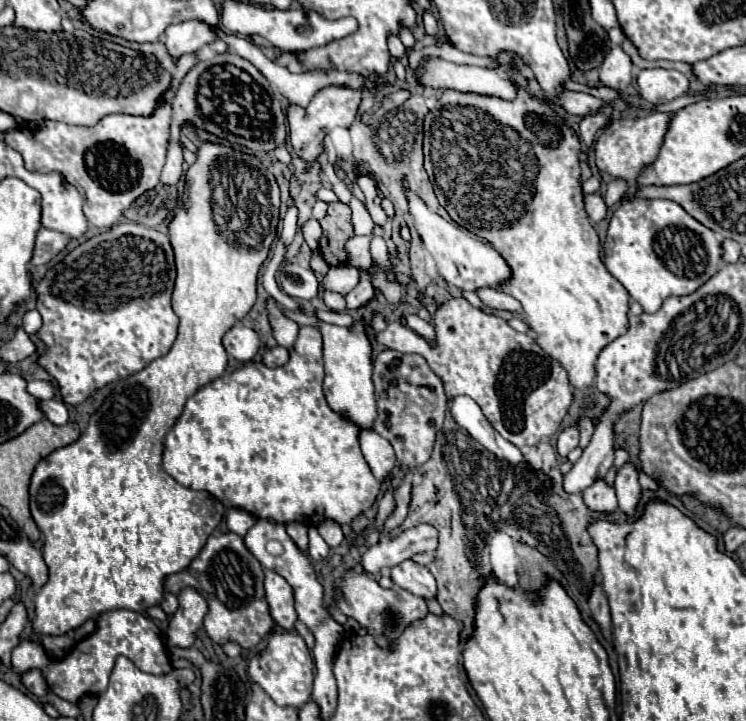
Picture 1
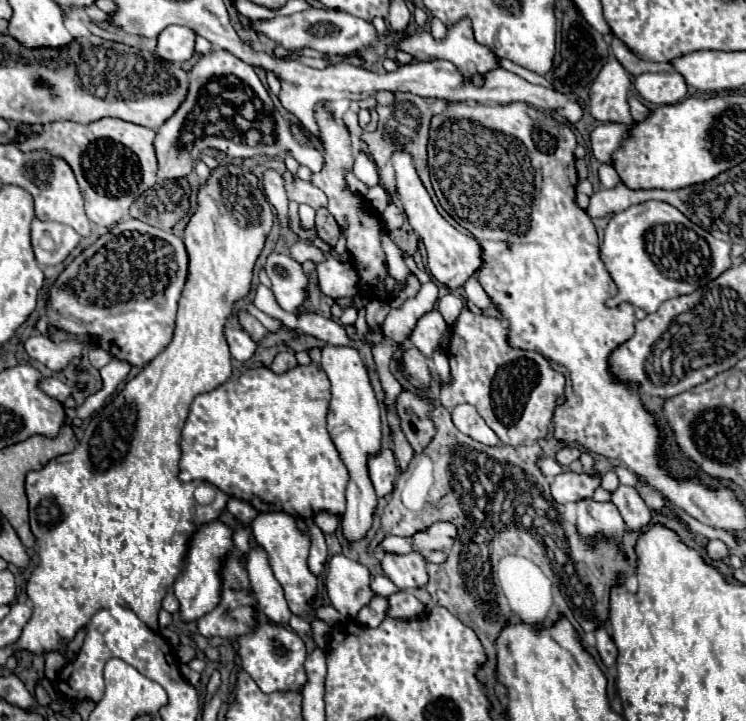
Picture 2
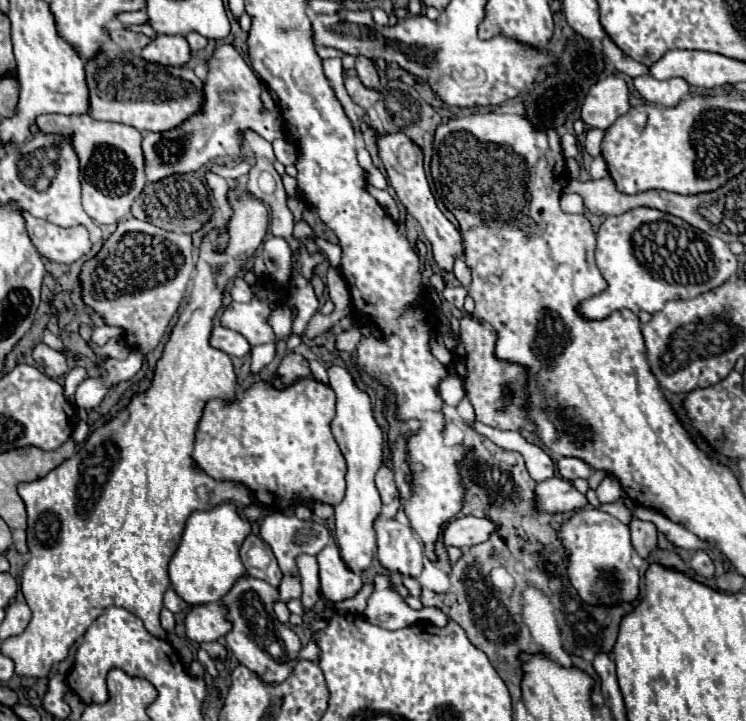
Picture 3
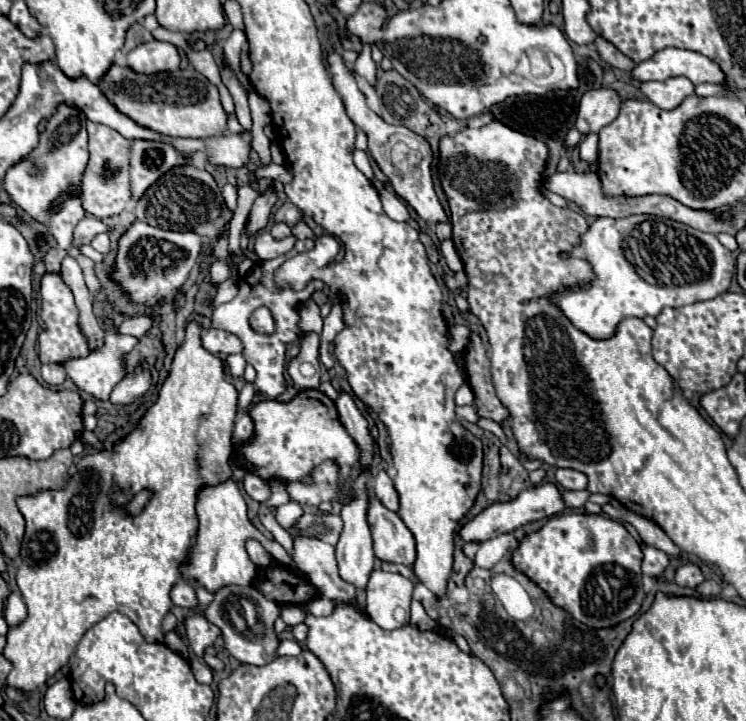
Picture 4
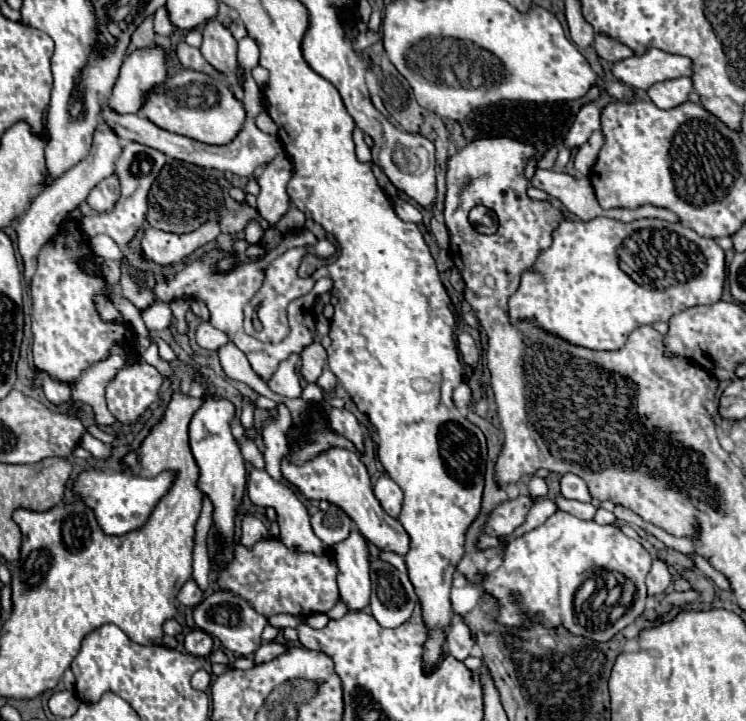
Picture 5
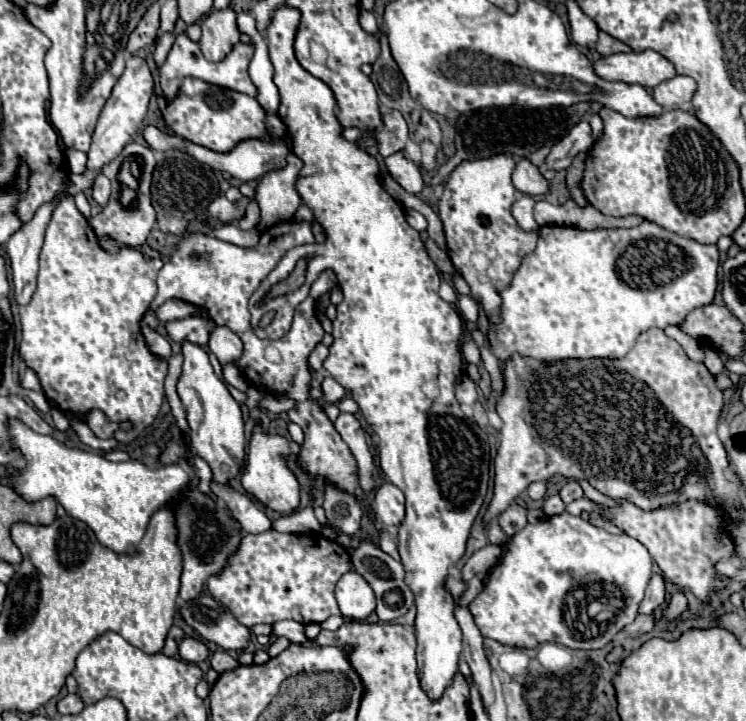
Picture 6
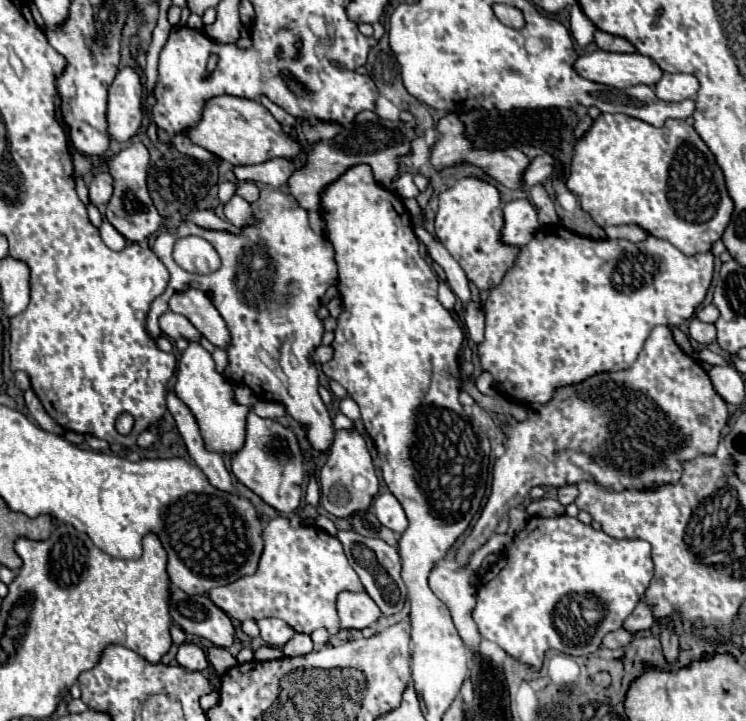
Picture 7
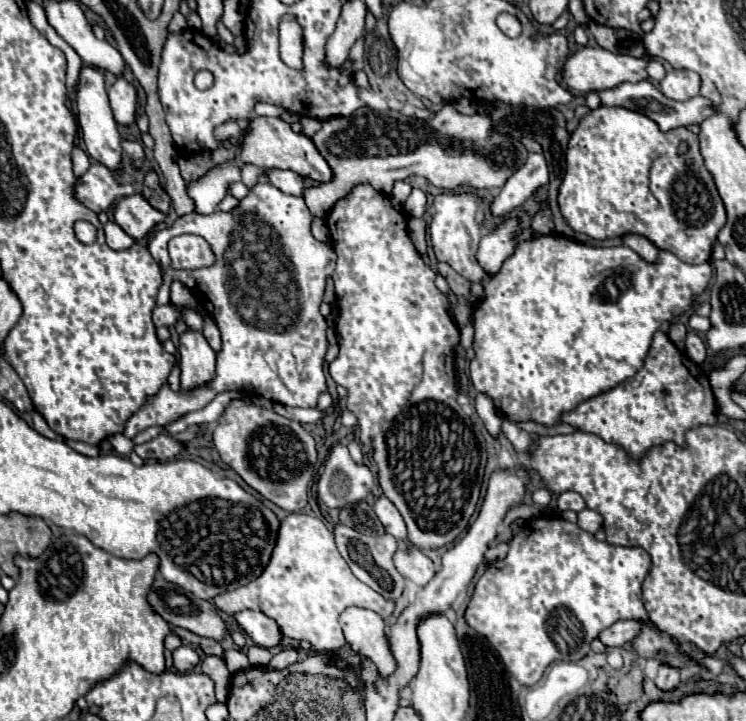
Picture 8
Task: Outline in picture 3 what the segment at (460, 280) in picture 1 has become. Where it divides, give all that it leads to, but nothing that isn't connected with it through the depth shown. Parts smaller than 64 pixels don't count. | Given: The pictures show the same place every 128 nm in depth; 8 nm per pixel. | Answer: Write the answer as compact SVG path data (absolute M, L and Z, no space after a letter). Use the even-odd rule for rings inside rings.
M404 132L376 134L376 144L378 144L378 156L384 162L384 168L388 172L386 174L388 182L394 188L398 200L406 206L408 214L412 214L420 222L426 238L432 244L432 252L434 252L436 264L442 270L450 272L452 264L454 264L454 258L458 254L462 254L462 238L460 238L460 232L456 230L456 226L436 206L436 200L434 200L434 196L430 192L430 186L428 186L428 180L426 180L426 172L424 172L424 166L422 166L424 164L422 150Z

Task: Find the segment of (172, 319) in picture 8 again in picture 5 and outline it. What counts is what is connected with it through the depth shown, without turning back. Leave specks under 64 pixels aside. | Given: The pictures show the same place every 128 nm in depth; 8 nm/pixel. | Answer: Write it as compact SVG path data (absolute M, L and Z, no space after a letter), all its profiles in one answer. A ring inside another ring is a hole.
M202 322L196 328L196 342L206 350L218 350L218 346L224 346L228 342L228 336L222 330L214 328L210 322Z

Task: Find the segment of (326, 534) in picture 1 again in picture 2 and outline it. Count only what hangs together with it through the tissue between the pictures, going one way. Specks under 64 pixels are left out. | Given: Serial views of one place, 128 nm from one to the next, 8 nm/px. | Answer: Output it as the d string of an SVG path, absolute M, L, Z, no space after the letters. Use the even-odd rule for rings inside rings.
M320 512L320 514L314 516L314 522L318 524L318 528L320 528L322 532L332 534L332 532L336 530L336 526L338 526L338 516L332 514L332 512Z

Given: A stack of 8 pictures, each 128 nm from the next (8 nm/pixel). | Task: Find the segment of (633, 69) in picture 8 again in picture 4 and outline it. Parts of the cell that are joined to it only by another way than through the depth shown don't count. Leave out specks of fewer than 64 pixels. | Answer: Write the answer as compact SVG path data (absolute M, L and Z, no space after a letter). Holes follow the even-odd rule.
M662 48L652 58L640 62L630 72L636 82L668 80L672 76L686 76L692 84L720 82L724 78L722 70L706 56L680 48Z

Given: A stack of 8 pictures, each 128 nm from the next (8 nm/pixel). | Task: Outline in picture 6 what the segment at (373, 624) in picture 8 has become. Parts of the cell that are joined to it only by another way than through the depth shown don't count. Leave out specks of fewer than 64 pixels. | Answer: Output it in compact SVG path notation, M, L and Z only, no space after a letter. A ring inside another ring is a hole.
M354 570L340 578L336 586L336 600L338 600L340 614L356 622L366 620L376 608L374 592L370 590L368 582Z

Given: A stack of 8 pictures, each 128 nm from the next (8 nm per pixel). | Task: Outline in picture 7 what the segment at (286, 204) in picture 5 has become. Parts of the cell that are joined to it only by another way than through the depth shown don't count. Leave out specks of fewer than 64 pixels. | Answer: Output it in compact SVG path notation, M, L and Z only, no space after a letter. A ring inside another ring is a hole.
M364 110L354 118L352 126L344 128L344 132L328 140L318 140L314 148L310 148L308 164L290 176L288 192L294 194L294 198L298 198L302 208L320 210L322 190L328 184L336 182L348 168L356 164L368 164L374 172L376 182L384 188L390 188L390 182L398 176L400 156L406 156L410 152L412 140L416 138L418 138L418 132L414 126L406 126L402 120L382 120L376 112Z

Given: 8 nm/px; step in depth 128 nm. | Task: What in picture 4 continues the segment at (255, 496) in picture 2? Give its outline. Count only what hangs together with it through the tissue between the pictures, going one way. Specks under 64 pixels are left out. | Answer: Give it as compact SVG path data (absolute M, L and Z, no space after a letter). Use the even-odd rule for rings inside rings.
M304 390L286 404L278 400L262 400L252 406L250 416L256 424L256 432L250 442L236 448L234 458L238 458L242 466L260 478L278 478L290 482L290 478L310 474L310 470L322 464L326 458L342 462L342 478L348 478L352 464L360 456L358 444L340 424L336 404L318 390Z

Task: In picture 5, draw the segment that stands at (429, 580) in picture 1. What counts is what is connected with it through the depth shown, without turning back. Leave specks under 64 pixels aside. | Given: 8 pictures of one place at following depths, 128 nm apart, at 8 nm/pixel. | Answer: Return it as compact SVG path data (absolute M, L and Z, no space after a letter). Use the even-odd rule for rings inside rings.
M328 448L314 456L312 460L306 460L304 464L296 466L288 458L282 460L282 474L300 488L300 492L310 500L328 500L330 504L340 506L350 514L362 536L378 546L380 550L390 550L396 554L406 554L410 538L406 538L406 530L398 526L398 520L384 514L380 502L376 500L372 492L372 482L366 472L366 466L360 462L360 456L346 448Z

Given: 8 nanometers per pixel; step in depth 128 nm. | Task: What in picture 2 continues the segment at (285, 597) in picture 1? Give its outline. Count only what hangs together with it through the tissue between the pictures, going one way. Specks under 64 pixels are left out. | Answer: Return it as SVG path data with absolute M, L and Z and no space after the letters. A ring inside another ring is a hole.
M252 546L252 550L248 552L246 570L248 570L248 576L250 576L252 592L254 592L256 600L258 600L258 604L260 604L262 612L272 622L288 626L288 620L290 620L292 612L286 606L282 586L278 586L278 580L274 578L272 570L270 570L266 552L260 550L258 546Z

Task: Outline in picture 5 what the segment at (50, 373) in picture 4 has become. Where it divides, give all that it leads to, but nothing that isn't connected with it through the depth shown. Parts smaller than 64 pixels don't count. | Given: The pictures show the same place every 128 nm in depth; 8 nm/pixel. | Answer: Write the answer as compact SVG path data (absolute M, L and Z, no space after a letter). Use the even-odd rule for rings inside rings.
M38 372L38 376L42 378L42 390L48 402L52 402L54 406L60 406L70 400L70 386L62 386L62 382L54 382L48 374L42 374L42 372Z

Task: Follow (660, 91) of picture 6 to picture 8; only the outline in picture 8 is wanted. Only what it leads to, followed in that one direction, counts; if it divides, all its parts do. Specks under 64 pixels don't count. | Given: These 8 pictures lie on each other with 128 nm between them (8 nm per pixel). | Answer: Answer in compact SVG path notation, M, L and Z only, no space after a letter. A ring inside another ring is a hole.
M668 70L660 90L672 100L688 100L700 92L700 76L690 70Z

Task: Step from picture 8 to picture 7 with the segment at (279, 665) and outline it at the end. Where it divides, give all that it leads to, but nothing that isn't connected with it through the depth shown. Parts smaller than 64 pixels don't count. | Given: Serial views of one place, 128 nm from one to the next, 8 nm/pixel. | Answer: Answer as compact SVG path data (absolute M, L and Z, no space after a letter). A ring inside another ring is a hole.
M294 634L286 646L282 648L284 658L292 658L292 656L304 656L308 652L312 652L312 640L308 634Z

